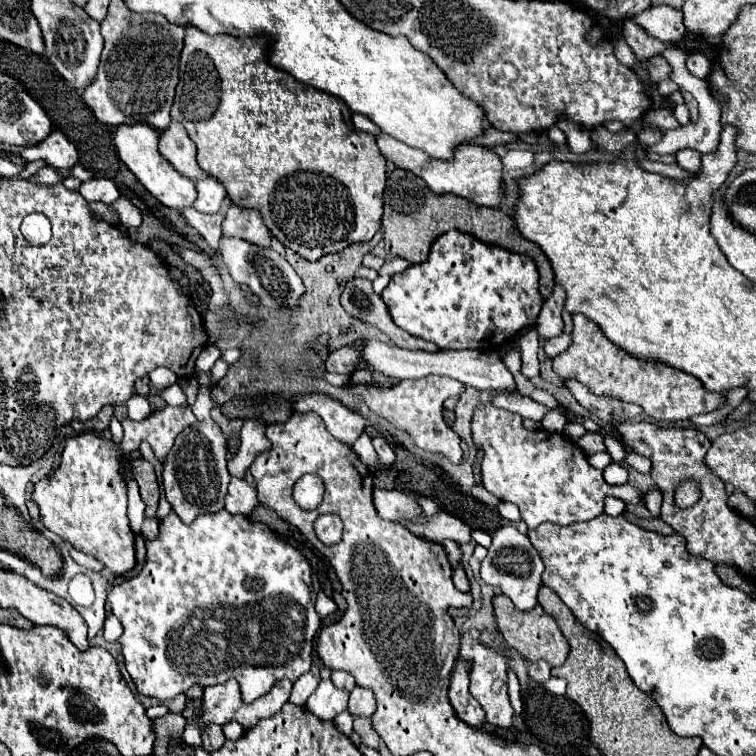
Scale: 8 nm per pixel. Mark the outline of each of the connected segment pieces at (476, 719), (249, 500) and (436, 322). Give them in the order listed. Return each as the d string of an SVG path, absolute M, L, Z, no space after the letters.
M458 661L454 665L454 671L450 675L450 703L458 719L462 719L466 725L474 729L482 729L486 715L482 707L476 703L476 699L472 699L472 695L468 693L468 669L470 663Z
M232 477L228 485L228 495L226 495L226 511L248 515L248 511L254 509L256 505L258 505L256 489L248 481Z
M460 231L438 235L430 247L428 259L394 275L382 291L382 299L398 327L414 337L436 343L438 349L478 349L496 353L512 343L520 331L534 327L544 303L538 291L538 269L528 255L510 255L510 251L502 251L502 247L486 247L486 243L478 243L478 239L470 239L470 235L462 235Z

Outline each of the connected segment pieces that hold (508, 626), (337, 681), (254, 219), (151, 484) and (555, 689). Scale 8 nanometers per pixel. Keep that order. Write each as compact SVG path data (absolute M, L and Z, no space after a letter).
M500 593L500 595L494 597L494 613L496 613L498 629L504 635L504 639L508 641L508 645L514 647L528 661L546 659L552 667L562 665L566 661L568 641L564 639L564 635L562 635L560 627L556 625L556 621L540 605L536 605L532 611L518 611L514 607L514 603L510 603L510 599L506 599L506 595Z
M332 671L332 677L330 679L340 689L354 689L356 687L354 677L350 673L346 673L346 671Z
M236 203L228 205L228 211L222 223L222 231L224 235L240 237L240 239L246 239L262 247L268 247L272 239L270 231L266 231L266 225L262 223L262 215L258 215L258 211L254 209L238 207Z
M136 459L136 467L132 467L132 473L134 473L134 479L136 479L138 487L140 487L142 501L146 503L144 517L156 519L158 499L160 499L160 487L158 487L158 481L156 481L152 465L148 461L144 461L144 459Z
M552 677L552 679L546 683L546 691L550 691L552 695L564 695L564 693L566 693L566 679Z

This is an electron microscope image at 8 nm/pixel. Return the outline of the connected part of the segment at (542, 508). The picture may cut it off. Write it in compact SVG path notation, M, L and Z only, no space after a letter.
M486 405L474 413L472 423L472 435L480 441L484 447L484 459L482 459L482 485L496 495L500 501L510 501L520 507L522 521L526 521L528 529L538 529L542 523L558 523L568 525L574 521L590 521L598 517L604 511L604 497L614 495L620 497L626 503L640 503L642 495L630 485L612 487L604 481L602 471L588 465L586 455L578 445L574 445L564 435L548 433L548 431L528 431L522 425L522 417L504 409L498 409L494 405Z

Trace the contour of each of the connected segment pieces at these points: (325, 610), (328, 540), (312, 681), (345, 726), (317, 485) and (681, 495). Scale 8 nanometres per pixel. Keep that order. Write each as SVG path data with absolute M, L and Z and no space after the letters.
M324 591L318 593L318 599L316 599L316 611L320 613L320 617L326 617L330 613L336 611L336 603L332 597L328 597Z
M322 515L314 524L317 537L326 545L335 545L342 537L343 523L337 515Z
M312 673L300 677L300 679L294 683L294 687L292 687L290 701L292 701L292 703L298 703L298 705L304 705L306 699L310 697L310 693L318 687L318 683L320 683L320 679L314 677Z
M342 711L342 713L338 713L336 719L334 719L336 727L338 727L344 735L350 735L350 733L352 733L352 721L354 721L354 717L352 717L350 711Z
M304 475L296 485L294 485L294 501L302 509L314 509L322 503L324 495L324 483L316 475Z
M686 479L678 485L676 491L676 507L692 507L692 503L698 503L700 499L700 489L698 489L698 481L694 479Z

